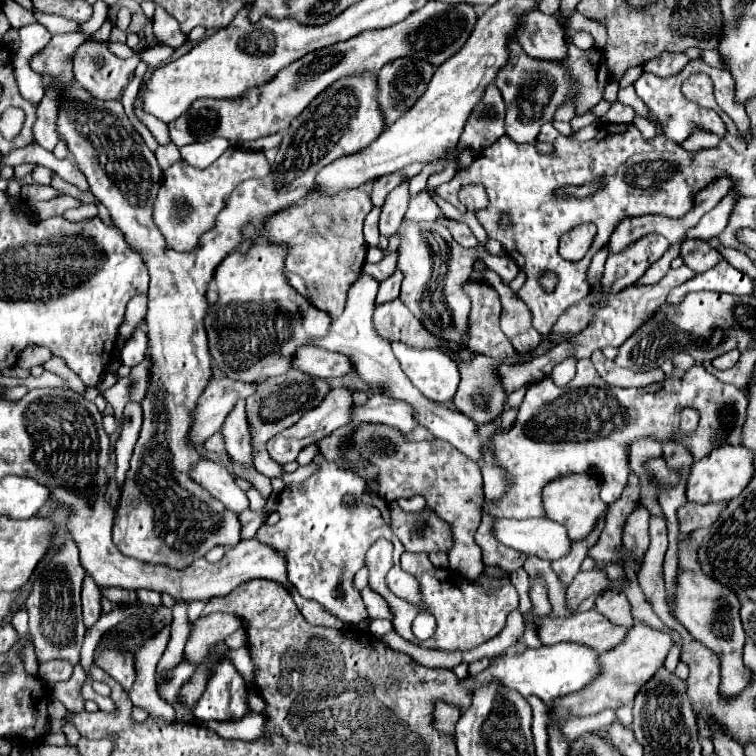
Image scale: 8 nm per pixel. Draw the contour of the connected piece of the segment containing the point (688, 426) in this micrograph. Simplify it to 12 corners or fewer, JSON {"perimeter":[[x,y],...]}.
{"perimeter":[[697,410],[681,412],[681,432],[691,434],[697,428]]}

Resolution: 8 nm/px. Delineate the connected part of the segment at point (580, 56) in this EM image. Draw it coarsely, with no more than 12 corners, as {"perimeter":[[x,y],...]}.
{"perimeter":[[569,44],[569,74],[581,84],[577,114],[603,100],[609,80],[601,50]]}

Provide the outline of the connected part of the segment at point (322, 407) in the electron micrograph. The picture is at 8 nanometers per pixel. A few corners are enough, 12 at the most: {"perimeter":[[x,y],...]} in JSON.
{"perimeter":[[335,388],[295,426],[269,454],[293,462],[305,446],[347,426],[353,388]]}

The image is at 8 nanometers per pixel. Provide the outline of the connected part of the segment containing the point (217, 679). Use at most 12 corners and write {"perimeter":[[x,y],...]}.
{"perimeter":[[223,660],[193,708],[199,720],[249,712],[247,682]]}

